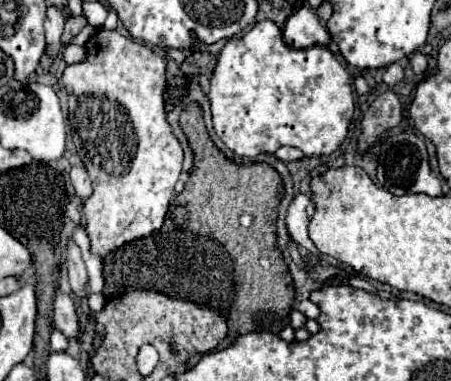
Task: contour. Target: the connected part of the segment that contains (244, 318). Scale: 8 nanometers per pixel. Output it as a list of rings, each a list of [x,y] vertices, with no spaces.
[[[189,103],[181,113],[181,127],[195,153],[195,167],[183,189],[169,207],[169,217],[159,237],[141,237],[121,247],[121,273],[117,275],[117,257],[103,259],[105,263],[105,297],[117,297],[125,289],[155,289],[175,299],[191,301],[209,307],[227,319],[227,337],[217,349],[229,347],[239,335],[251,331],[279,333],[289,325],[291,305],[295,299],[293,279],[277,247],[277,207],[285,195],[279,173],[269,163],[239,165],[227,159],[211,141],[199,103]]]

